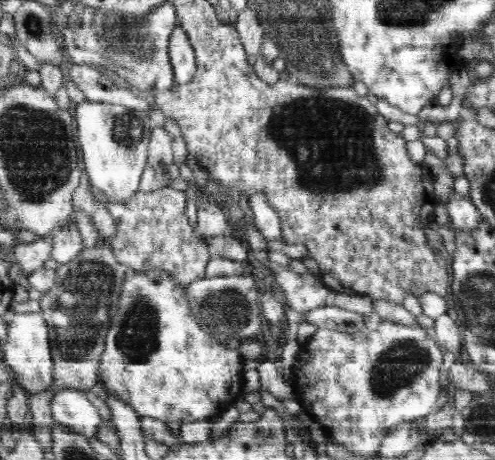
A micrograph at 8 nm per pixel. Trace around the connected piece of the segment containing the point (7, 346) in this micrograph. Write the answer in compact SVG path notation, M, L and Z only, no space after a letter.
M28 312L17 314L7 324L7 338L2 346L4 361L17 376L20 386L28 393L38 393L46 390L52 384L54 363L52 361L51 345L48 336L48 325L42 318L42 313Z

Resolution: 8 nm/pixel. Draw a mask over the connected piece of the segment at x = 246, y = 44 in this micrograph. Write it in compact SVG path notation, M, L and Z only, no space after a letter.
M250 7L235 16L235 29L237 30L244 52L250 56L258 56L263 43L262 21L258 20L257 13Z

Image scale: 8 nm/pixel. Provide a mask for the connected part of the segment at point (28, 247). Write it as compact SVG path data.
M51 235L38 238L31 244L19 244L13 248L14 257L22 269L22 277L28 279L34 270L44 267L48 260L52 260Z

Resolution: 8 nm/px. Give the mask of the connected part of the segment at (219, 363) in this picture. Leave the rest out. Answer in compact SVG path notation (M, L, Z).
M164 270L129 272L122 284L122 294L111 320L97 373L104 392L126 401L136 414L180 425L220 416L241 399L244 390L244 360L239 350L228 349L226 344L217 342L204 331L190 311L186 290L187 286L179 284Z

